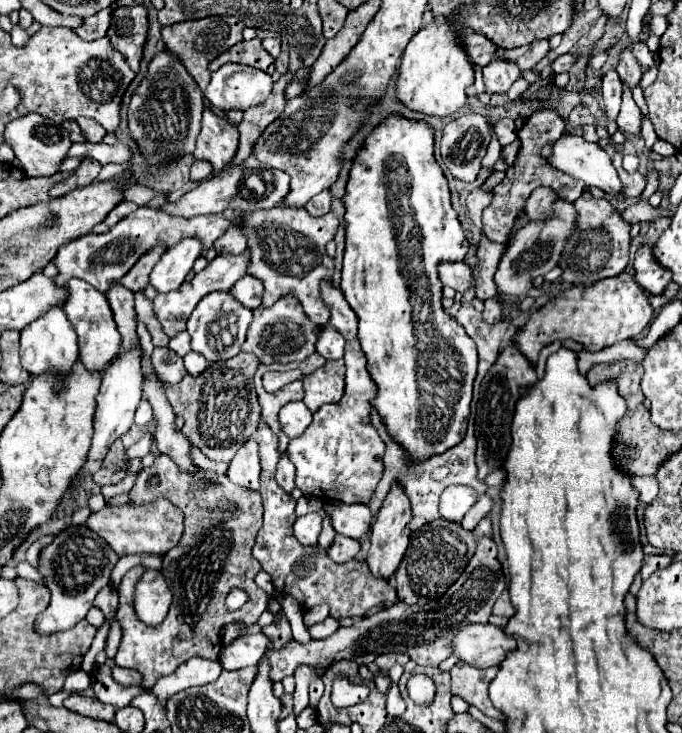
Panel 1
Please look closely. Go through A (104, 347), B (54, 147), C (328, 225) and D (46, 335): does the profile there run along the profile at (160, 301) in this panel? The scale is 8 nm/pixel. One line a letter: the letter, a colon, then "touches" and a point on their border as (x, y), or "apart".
A: apart
B: apart
C: touches (250, 259)
D: apart

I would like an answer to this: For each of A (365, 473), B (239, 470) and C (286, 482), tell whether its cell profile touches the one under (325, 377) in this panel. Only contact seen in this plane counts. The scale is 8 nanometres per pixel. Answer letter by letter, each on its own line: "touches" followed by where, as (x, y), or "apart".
A: touches (343, 390)
B: apart
C: apart

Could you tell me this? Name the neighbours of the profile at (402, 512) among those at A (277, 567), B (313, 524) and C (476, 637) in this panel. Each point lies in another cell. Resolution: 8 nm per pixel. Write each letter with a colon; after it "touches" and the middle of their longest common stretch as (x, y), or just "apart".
A: touches (375, 575)
B: apart
C: apart

